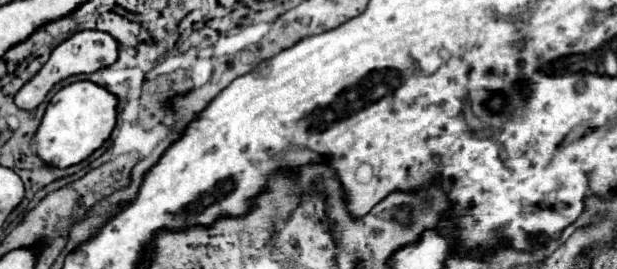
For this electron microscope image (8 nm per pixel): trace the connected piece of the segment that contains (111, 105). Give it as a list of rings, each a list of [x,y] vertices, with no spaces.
[[[81,80],[61,88],[49,102],[41,126],[37,130],[37,154],[43,162],[57,168],[67,168],[79,164],[89,154],[105,144],[111,136],[117,122],[117,106],[119,98],[111,94],[107,88]]]

